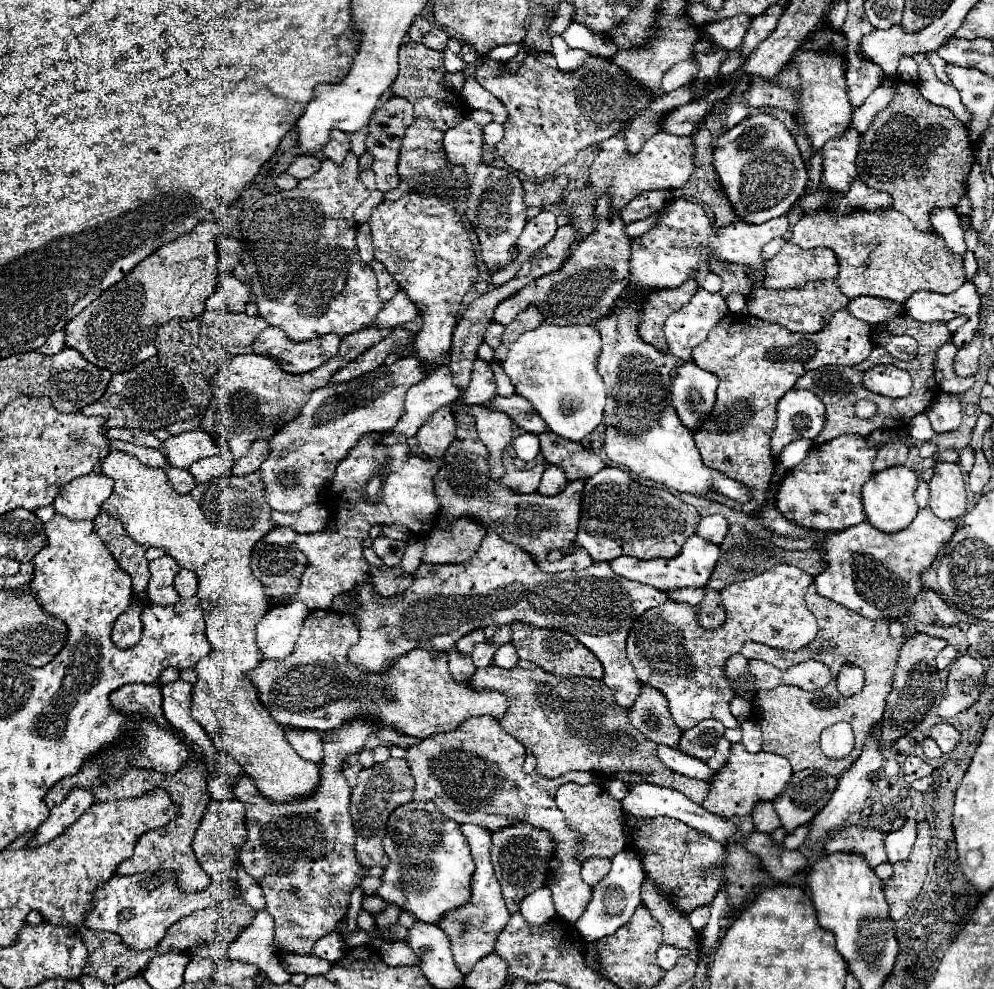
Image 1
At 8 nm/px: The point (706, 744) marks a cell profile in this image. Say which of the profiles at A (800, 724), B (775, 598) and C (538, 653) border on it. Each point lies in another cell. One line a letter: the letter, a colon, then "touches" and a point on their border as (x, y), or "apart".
A: apart
B: touches (705, 719)
C: apart

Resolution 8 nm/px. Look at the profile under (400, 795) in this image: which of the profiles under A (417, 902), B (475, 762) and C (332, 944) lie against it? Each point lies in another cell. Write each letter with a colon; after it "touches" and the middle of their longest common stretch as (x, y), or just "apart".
A: touches (383, 847)
B: touches (412, 778)
C: apart

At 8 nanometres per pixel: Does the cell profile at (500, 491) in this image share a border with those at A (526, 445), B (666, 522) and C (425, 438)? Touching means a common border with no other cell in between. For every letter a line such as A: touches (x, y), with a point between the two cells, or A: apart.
A: apart
B: touches (580, 514)
C: touches (454, 436)

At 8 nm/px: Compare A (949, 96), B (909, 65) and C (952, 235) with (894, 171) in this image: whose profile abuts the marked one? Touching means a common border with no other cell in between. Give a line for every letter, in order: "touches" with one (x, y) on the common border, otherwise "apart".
A: touches (939, 105)
B: touches (908, 81)
C: touches (935, 209)

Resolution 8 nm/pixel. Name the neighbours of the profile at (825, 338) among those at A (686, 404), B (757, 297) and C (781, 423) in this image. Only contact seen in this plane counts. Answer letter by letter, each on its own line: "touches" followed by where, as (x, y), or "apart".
A: touches (715, 391)
B: touches (793, 331)
C: touches (774, 422)

